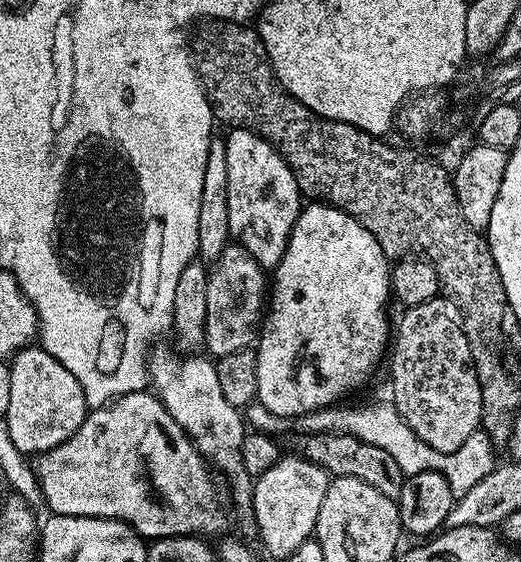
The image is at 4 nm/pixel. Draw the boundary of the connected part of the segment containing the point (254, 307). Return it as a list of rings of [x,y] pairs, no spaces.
[[[227,245],[224,253],[220,253],[218,262],[209,268],[208,274],[205,350],[211,351],[209,354],[214,357],[247,350],[260,335],[264,308],[268,303],[267,272],[256,261],[256,257],[252,257],[252,253],[237,245]]]

